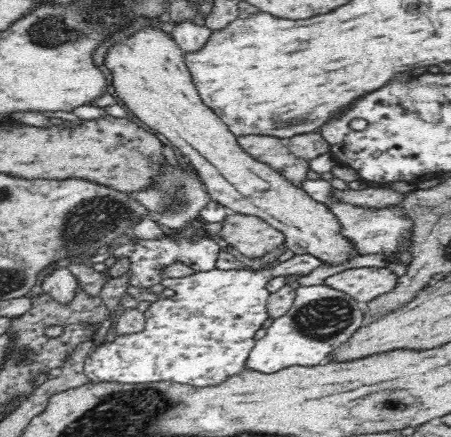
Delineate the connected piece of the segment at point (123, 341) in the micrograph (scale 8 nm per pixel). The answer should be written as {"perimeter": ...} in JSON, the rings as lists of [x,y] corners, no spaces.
{"perimeter":[[[295,255],[293,259],[289,259],[285,262],[279,262],[270,268],[264,268],[255,271],[246,271],[239,269],[221,270],[221,269],[209,269],[209,271],[195,271],[189,276],[179,278],[165,278],[161,281],[161,284],[167,290],[165,297],[161,297],[159,301],[155,301],[150,304],[150,307],[144,311],[146,319],[145,329],[140,332],[135,332],[129,335],[117,336],[114,342],[104,342],[100,347],[95,349],[85,360],[85,373],[91,382],[117,382],[123,384],[146,384],[153,383],[153,381],[175,381],[175,383],[181,383],[187,385],[193,385],[193,387],[207,387],[207,385],[217,385],[221,381],[225,381],[227,377],[231,375],[237,375],[239,371],[243,371],[246,368],[246,361],[249,357],[250,351],[255,345],[255,331],[261,329],[261,325],[265,323],[267,319],[267,299],[272,297],[267,291],[267,282],[277,276],[289,276],[296,274],[297,276],[309,275],[316,267],[321,265],[321,260],[313,258],[311,255]]]}

